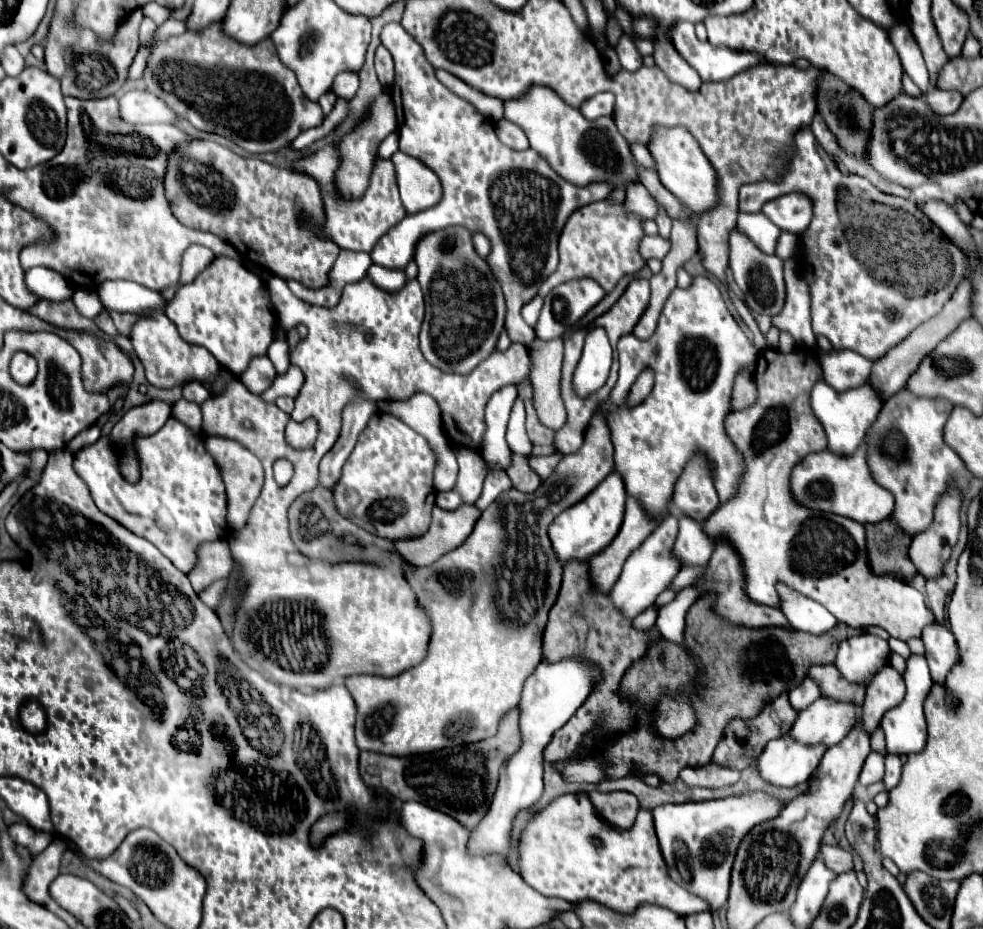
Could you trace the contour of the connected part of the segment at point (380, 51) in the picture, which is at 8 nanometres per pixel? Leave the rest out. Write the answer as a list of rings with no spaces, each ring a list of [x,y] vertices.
[[[380,45],[376,49],[376,73],[378,73],[378,79],[380,79],[382,87],[388,89],[394,81],[394,61],[392,61],[392,57],[386,51],[384,45]]]

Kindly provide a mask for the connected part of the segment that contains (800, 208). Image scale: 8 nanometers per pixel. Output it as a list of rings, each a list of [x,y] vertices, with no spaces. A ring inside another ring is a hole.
[[[788,193],[786,197],[768,201],[762,207],[762,213],[782,231],[798,235],[808,229],[812,221],[812,209],[814,205],[810,205],[810,197],[802,197],[802,193]]]

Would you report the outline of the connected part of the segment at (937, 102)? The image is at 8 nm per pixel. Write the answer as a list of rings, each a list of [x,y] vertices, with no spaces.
[[[932,89],[930,93],[924,95],[924,101],[928,101],[930,109],[938,115],[954,113],[960,107],[962,99],[964,97],[958,91],[942,91],[942,89]]]

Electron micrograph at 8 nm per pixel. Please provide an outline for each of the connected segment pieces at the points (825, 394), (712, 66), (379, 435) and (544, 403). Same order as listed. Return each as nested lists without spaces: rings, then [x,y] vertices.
[[[820,379],[810,395],[810,405],[818,421],[822,423],[826,435],[828,435],[828,449],[832,453],[838,453],[840,457],[850,457],[856,453],[858,445],[864,441],[864,435],[868,427],[874,423],[876,415],[882,409],[882,401],[878,399],[878,393],[868,385],[862,385],[858,389],[850,389],[844,393],[838,393],[832,389],[824,379]]]
[[[676,23],[668,29],[670,41],[676,51],[700,73],[702,81],[722,81],[736,75],[750,65],[760,65],[766,61],[758,53],[734,53],[732,49],[714,49],[708,41],[700,41],[694,33],[692,23]]]
[[[374,413],[366,425],[366,429],[360,433],[358,443],[350,457],[346,459],[342,467],[342,477],[332,489],[336,511],[346,517],[348,521],[356,523],[358,527],[370,531],[372,535],[384,537],[392,543],[400,539],[414,539],[428,531],[430,525],[430,513],[432,503],[436,497],[436,491],[432,487],[432,473],[434,473],[434,453],[430,451],[426,439],[412,431],[408,425],[404,425],[400,419],[388,413]]]
[[[562,339],[554,341],[532,341],[528,345],[530,355],[534,357],[530,381],[534,387],[534,407],[540,421],[553,431],[564,425],[567,418],[566,409],[558,391],[560,367],[562,367]]]

